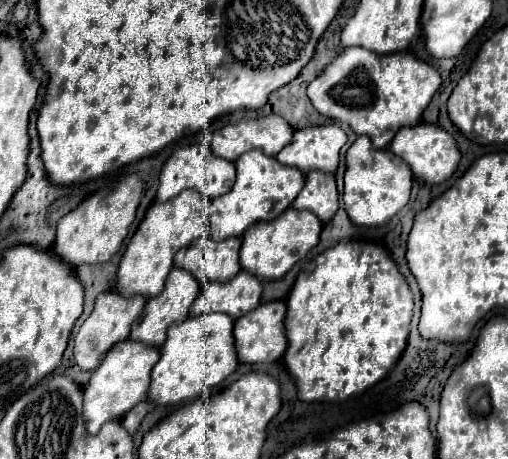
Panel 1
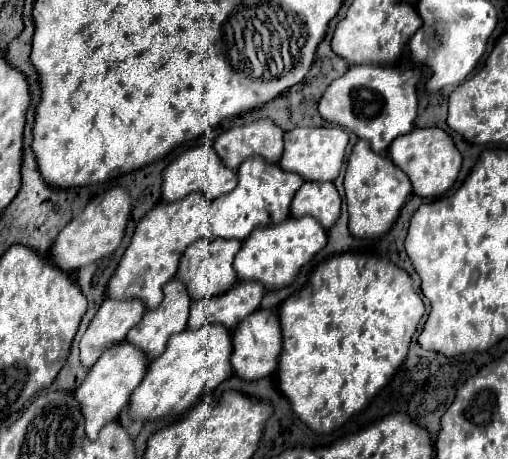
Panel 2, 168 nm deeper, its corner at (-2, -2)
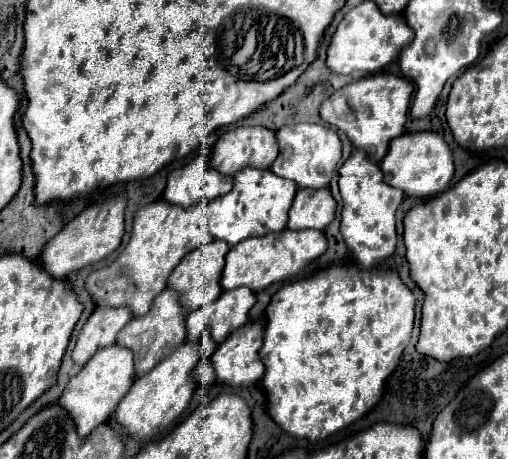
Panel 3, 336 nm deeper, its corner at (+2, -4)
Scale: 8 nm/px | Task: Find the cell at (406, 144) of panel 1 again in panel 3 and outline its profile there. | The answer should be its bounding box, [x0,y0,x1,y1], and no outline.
[380,132,454,198]

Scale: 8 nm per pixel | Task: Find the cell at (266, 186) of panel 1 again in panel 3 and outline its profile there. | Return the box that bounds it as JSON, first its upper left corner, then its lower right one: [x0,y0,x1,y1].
[206,166,298,246]

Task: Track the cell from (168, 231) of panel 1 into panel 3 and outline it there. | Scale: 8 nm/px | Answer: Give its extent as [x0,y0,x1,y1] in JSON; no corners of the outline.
[86,200,212,316]

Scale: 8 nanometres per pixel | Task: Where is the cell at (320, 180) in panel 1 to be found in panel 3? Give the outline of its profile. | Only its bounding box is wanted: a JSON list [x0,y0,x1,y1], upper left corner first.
[288,188,336,230]

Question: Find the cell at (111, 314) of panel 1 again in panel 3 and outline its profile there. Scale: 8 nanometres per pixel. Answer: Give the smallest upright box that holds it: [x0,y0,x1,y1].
[72,308,132,364]

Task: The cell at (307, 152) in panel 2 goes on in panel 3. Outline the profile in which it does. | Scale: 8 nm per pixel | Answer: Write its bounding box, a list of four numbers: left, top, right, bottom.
[272,124,342,188]

